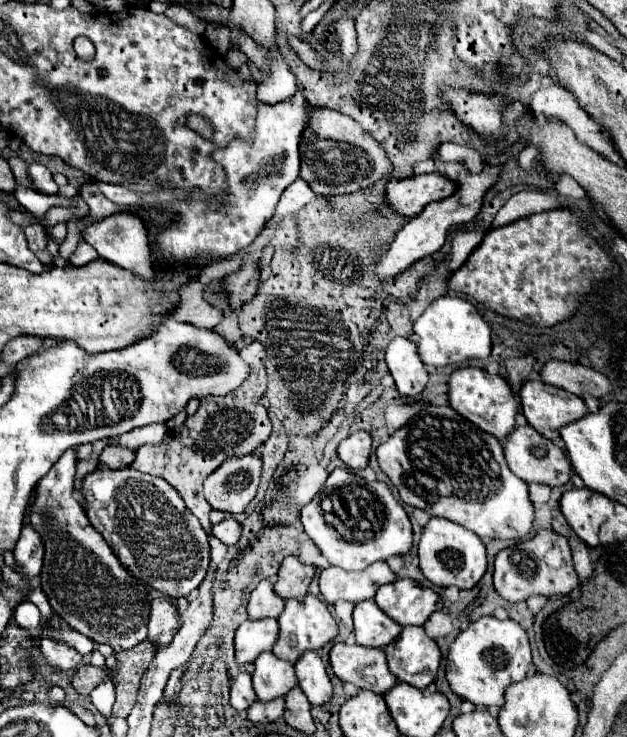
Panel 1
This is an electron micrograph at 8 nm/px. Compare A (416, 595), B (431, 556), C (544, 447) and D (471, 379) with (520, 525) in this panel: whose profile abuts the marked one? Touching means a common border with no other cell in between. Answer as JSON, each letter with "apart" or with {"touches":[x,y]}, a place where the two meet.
{"A":"apart","B":{"touches":[460,525]},"C":{"touches":[509,466]},"D":{"touches":[474,423]}}

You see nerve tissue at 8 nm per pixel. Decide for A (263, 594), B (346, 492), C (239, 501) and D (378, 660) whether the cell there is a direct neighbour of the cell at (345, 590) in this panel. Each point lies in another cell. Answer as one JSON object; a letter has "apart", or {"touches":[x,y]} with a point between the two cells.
{"A":"apart","B":{"touches":[357,570]},"C":"apart","D":"apart"}

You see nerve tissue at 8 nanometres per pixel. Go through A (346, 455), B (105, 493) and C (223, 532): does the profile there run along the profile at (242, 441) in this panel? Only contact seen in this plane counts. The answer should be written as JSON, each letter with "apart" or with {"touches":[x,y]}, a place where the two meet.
{"A":"apart","B":{"touches":[178,494]},"C":{"touches":[212,531]}}

